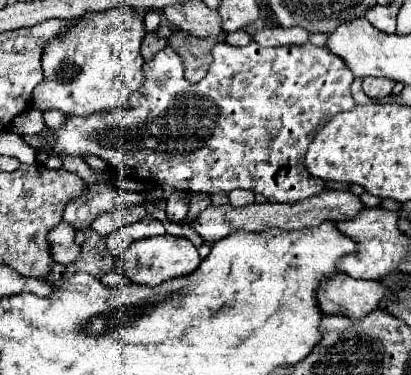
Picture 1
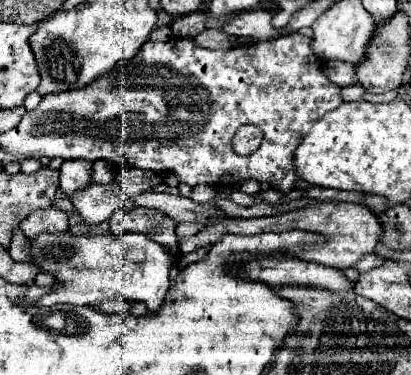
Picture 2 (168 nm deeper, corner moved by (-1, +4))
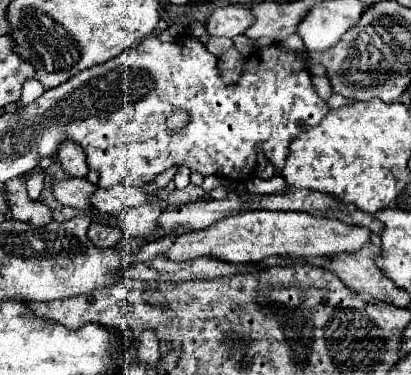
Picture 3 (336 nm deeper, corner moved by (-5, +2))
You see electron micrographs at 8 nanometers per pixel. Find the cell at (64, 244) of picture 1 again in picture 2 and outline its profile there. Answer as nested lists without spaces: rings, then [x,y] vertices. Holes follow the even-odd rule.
[[[56,207],[50,209],[40,209],[30,213],[26,221],[22,221],[20,229],[28,239],[34,239],[38,233],[56,233],[56,231],[68,231],[68,215],[62,213]]]

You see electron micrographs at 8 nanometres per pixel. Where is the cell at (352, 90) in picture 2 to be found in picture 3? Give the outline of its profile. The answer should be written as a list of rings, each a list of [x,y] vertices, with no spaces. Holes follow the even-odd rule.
[[[312,77],[312,83],[314,83],[314,87],[316,87],[316,91],[318,91],[318,95],[324,99],[324,101],[328,101],[332,95],[334,95],[334,91],[332,91],[332,85],[330,85],[330,79],[328,77]]]

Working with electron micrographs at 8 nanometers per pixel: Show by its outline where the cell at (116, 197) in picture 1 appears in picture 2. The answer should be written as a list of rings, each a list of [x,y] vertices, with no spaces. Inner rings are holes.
[[[70,159],[70,161],[64,161],[58,171],[60,171],[60,189],[68,197],[74,195],[78,189],[84,189],[92,183],[92,177],[90,177],[92,163],[90,161]]]

